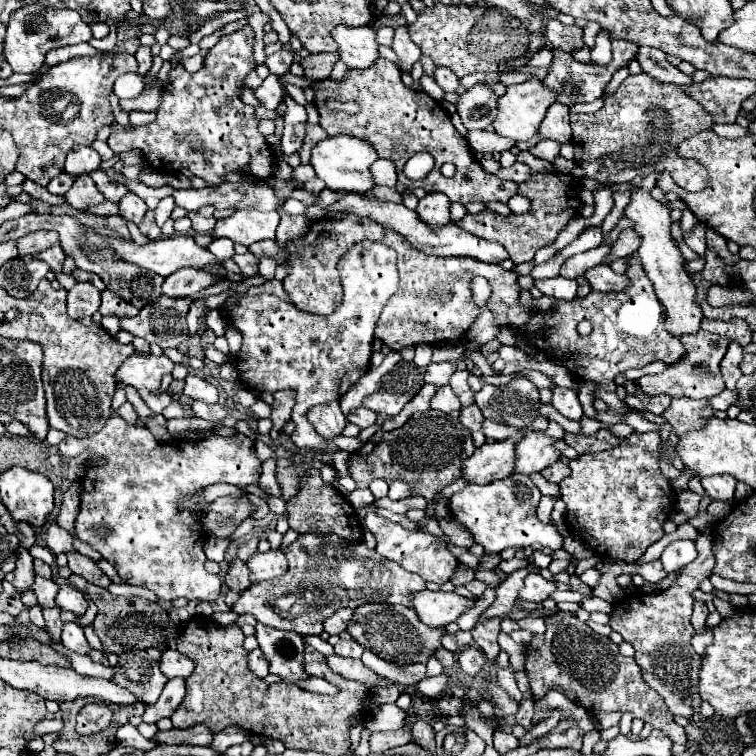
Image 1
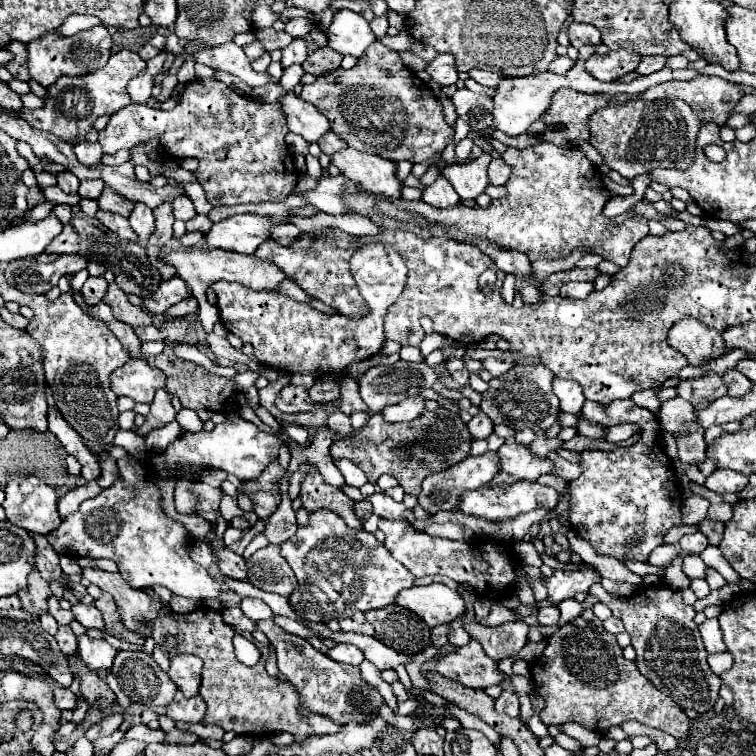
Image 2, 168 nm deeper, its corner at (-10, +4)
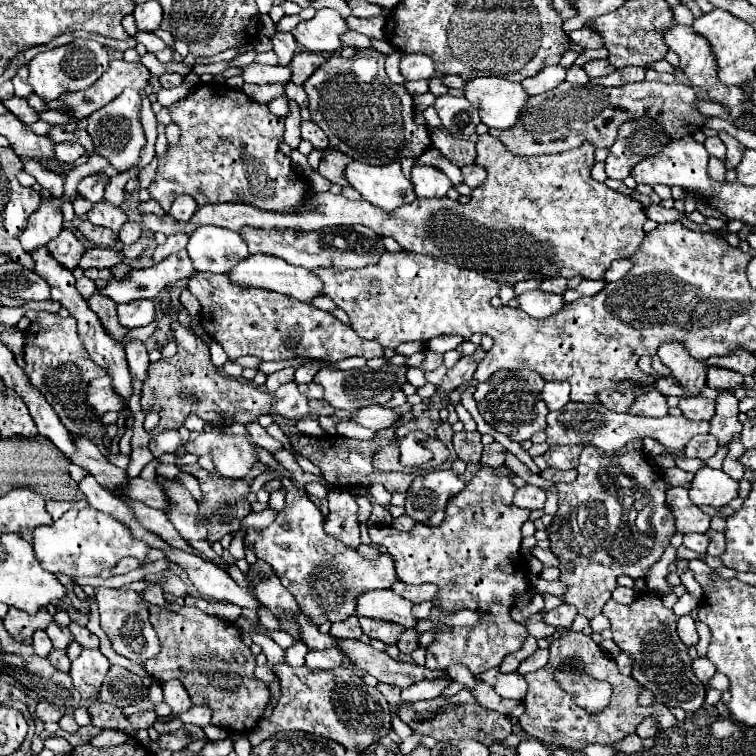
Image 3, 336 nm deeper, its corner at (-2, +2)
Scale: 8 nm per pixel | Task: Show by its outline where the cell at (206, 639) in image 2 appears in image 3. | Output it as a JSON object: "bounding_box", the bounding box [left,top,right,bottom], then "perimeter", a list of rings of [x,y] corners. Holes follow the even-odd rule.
{"bounding_box":[146,606,268,732],"perimeter":[[[150,606],[150,622],[160,638],[160,652],[146,662],[146,672],[150,676],[154,676],[158,682],[168,682],[168,680],[180,680],[192,700],[192,704],[196,704],[196,700],[200,700],[202,704],[212,708],[212,724],[226,728],[230,732],[250,732],[252,728],[256,728],[258,718],[262,714],[262,710],[268,704],[268,686],[262,684],[256,676],[254,676],[254,654],[250,652],[250,648],[242,642],[242,634],[236,628],[234,622],[226,622],[214,616],[204,614],[198,608],[188,608],[188,606]],[[234,652],[240,652],[246,656],[246,664],[236,664],[234,660]]]}

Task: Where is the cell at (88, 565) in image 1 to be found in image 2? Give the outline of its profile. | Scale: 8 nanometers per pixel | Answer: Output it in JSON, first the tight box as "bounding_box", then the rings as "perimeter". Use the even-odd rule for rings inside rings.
{"bounding_box":[82,568,162,638],"perimeter":[[[82,568],[82,576],[96,584],[100,590],[110,592],[120,608],[122,622],[128,630],[140,632],[144,638],[150,636],[156,612],[162,608],[160,598],[150,598],[144,590],[136,590],[124,582],[120,572],[106,572],[98,568]]]}

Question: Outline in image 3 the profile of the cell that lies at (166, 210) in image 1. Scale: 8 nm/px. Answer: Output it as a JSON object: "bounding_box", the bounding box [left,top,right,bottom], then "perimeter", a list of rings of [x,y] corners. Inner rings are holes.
{"bounding_box":[170,196,198,222],"perimeter":[[[180,196],[174,204],[172,204],[172,210],[170,210],[170,216],[174,216],[176,220],[182,220],[182,222],[186,222],[186,220],[190,220],[192,218],[192,214],[196,212],[196,208],[198,208],[198,204],[196,204],[196,200],[192,198],[192,196]]]}

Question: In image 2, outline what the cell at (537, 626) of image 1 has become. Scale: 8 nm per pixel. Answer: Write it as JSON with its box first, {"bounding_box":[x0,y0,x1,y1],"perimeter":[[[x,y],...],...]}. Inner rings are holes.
{"bounding_box":[538,606,560,626],"perimeter":[[[542,606],[540,610],[538,610],[538,624],[540,626],[554,626],[554,624],[558,624],[558,618],[560,618],[560,610],[556,608],[556,606]]]}

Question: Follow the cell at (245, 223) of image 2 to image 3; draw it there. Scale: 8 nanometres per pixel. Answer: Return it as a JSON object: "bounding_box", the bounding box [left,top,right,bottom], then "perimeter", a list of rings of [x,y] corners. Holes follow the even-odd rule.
{"bounding_box":[186,226,248,274],"perimeter":[[[216,226],[196,228],[186,250],[196,270],[212,274],[228,274],[240,260],[248,258],[248,248],[240,234]]]}

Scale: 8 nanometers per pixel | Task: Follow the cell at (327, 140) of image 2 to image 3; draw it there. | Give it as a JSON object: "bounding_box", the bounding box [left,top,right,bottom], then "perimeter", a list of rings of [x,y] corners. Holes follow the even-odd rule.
{"bounding_box":[318,148,352,186],"perimeter":[[[326,148],[326,156],[322,158],[320,166],[318,166],[318,172],[328,178],[330,182],[334,184],[340,184],[340,186],[350,186],[348,180],[344,180],[344,168],[352,162],[350,156],[344,156],[342,152],[334,150],[334,148]]]}

